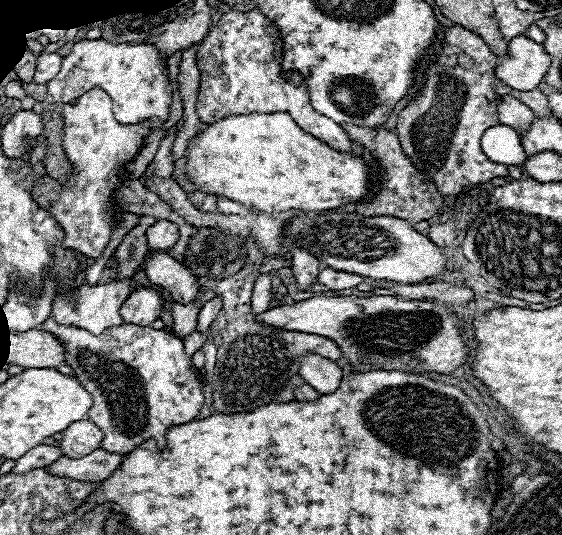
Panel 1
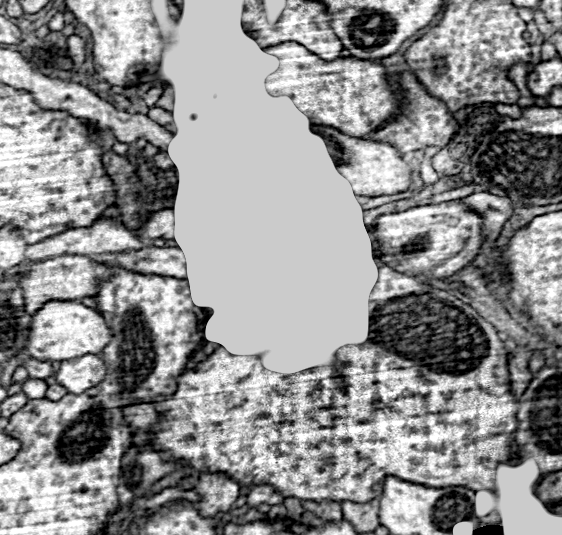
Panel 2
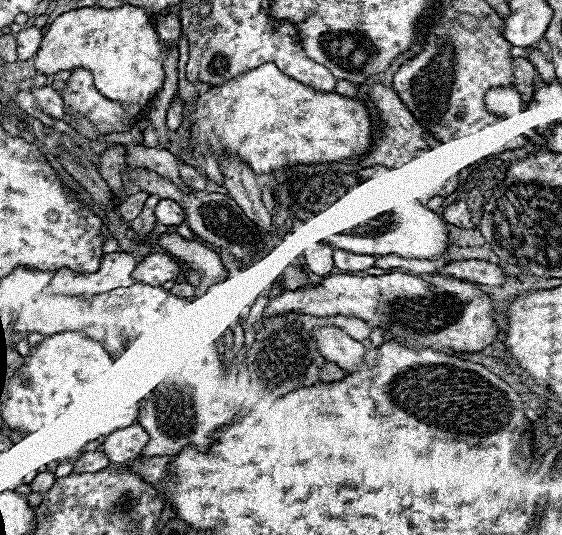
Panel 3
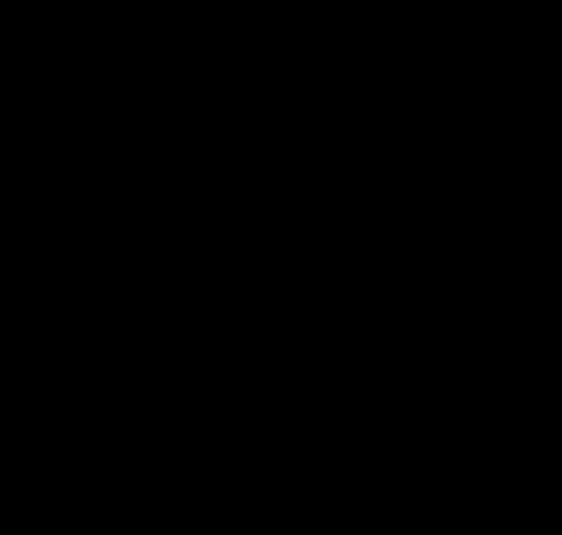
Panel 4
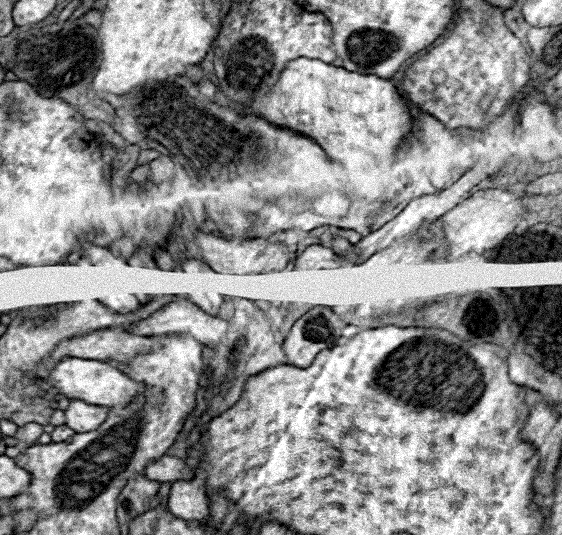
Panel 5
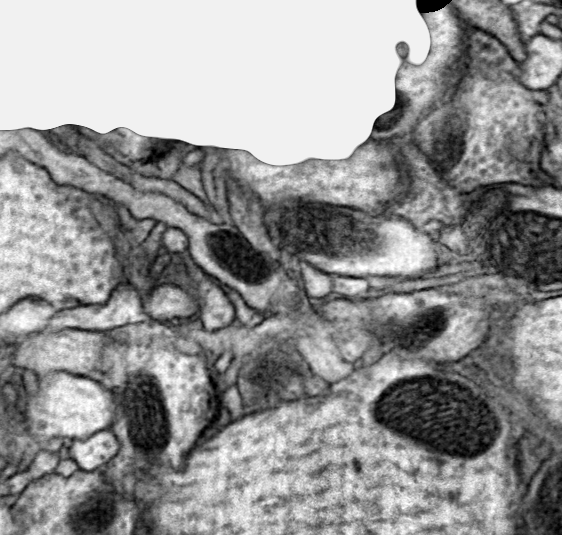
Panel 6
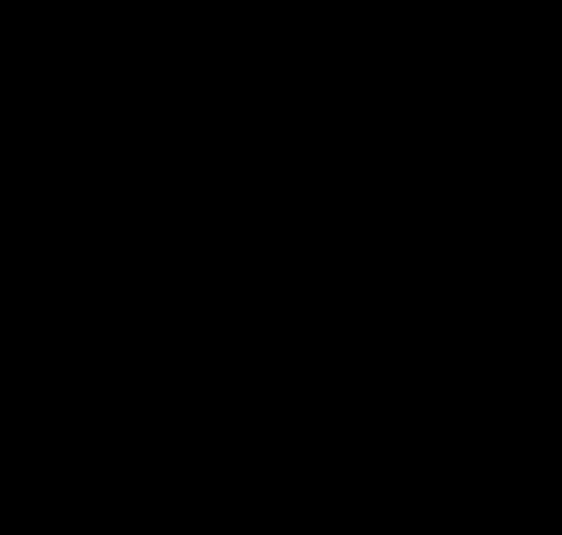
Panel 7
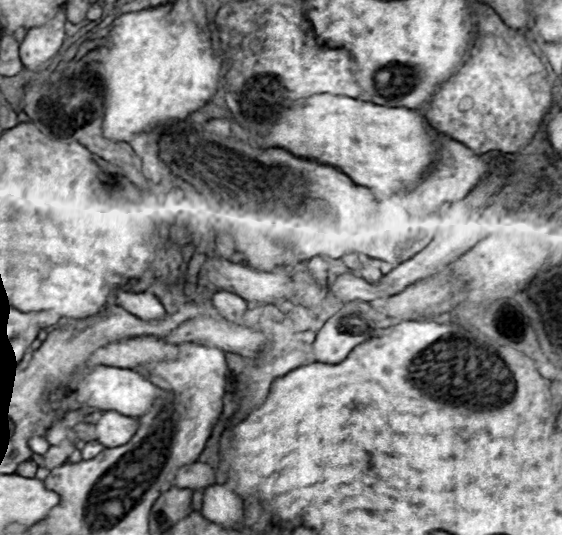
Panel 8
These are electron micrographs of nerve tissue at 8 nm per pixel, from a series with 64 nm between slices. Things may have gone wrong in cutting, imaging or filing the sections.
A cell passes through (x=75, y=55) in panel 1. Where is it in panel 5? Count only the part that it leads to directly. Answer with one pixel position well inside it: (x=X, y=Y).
(x=160, y=22)

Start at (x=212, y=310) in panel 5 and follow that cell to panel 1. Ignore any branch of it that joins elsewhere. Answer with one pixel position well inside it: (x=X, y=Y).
(x=162, y=269)

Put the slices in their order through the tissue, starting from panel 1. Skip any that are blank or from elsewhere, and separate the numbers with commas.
1, 3, 6, 2, 8, 5

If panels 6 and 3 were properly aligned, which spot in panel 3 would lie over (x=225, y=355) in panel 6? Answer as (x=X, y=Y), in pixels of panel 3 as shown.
(x=236, y=343)

